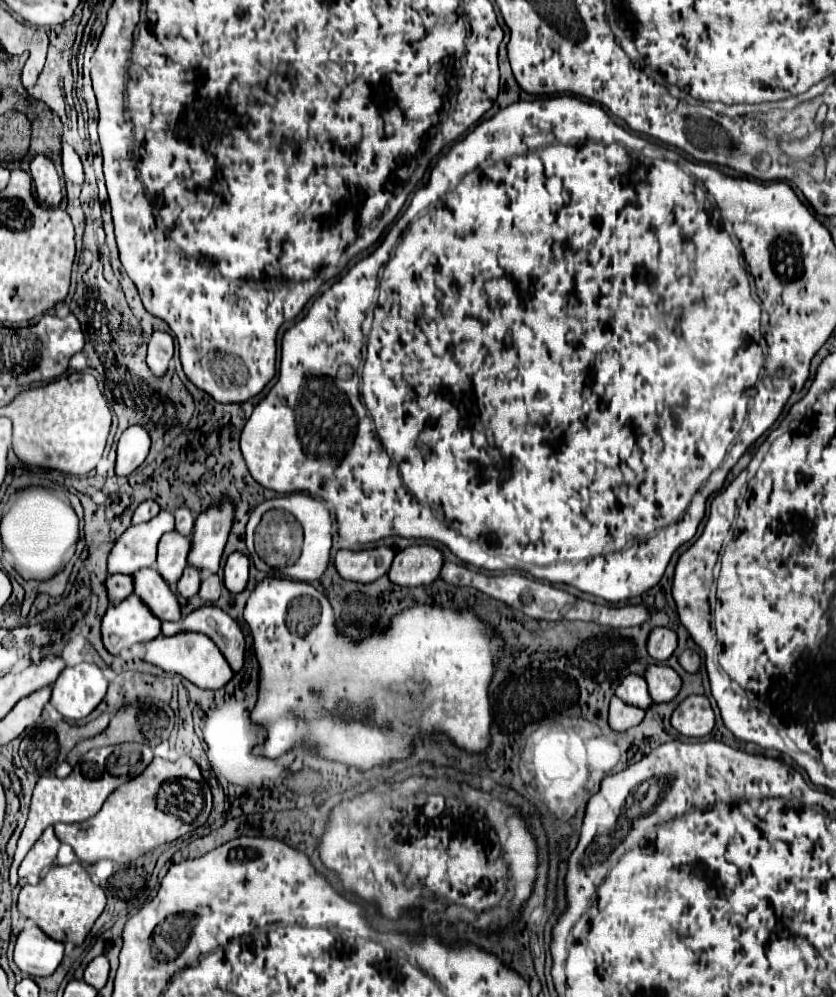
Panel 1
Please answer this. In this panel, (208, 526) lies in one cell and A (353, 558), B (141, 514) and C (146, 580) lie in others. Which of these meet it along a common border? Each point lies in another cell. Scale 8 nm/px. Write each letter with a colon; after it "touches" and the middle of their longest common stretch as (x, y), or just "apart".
A: apart
B: apart
C: apart

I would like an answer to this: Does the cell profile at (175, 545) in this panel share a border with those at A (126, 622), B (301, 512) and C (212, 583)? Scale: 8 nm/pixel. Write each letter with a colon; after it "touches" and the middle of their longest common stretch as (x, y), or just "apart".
A: apart
B: apart
C: apart

